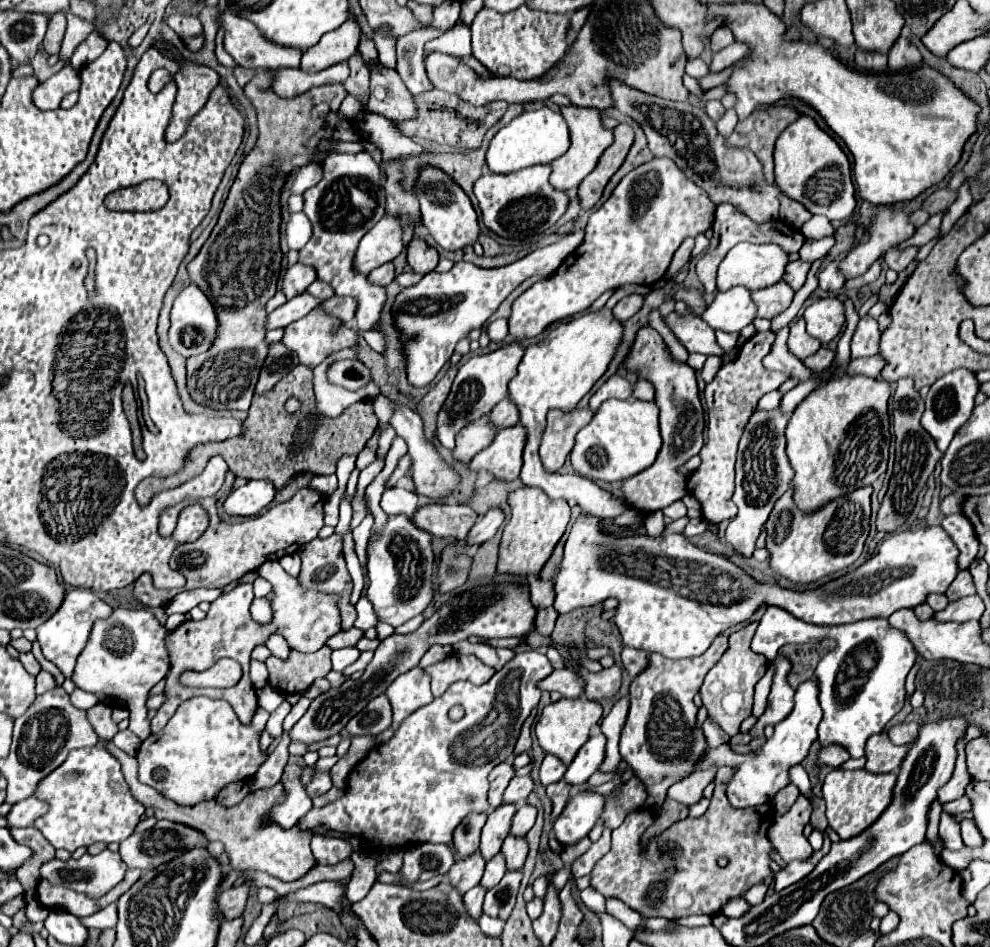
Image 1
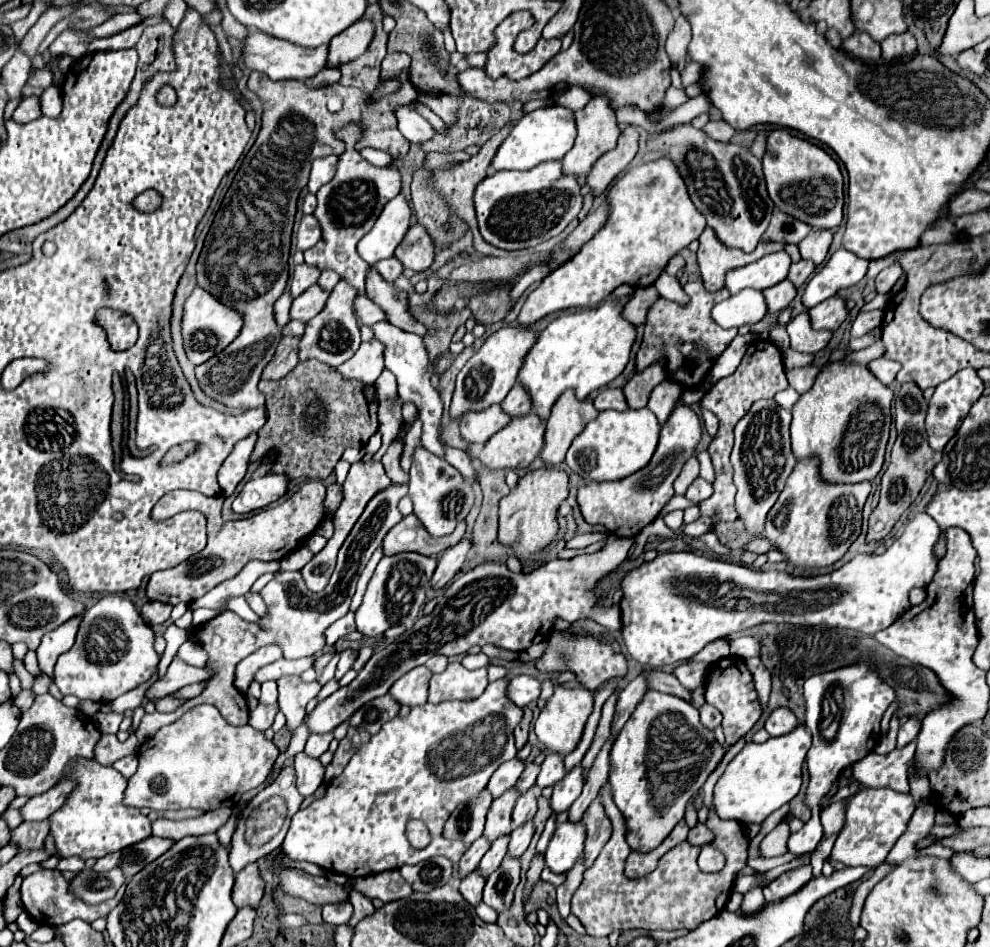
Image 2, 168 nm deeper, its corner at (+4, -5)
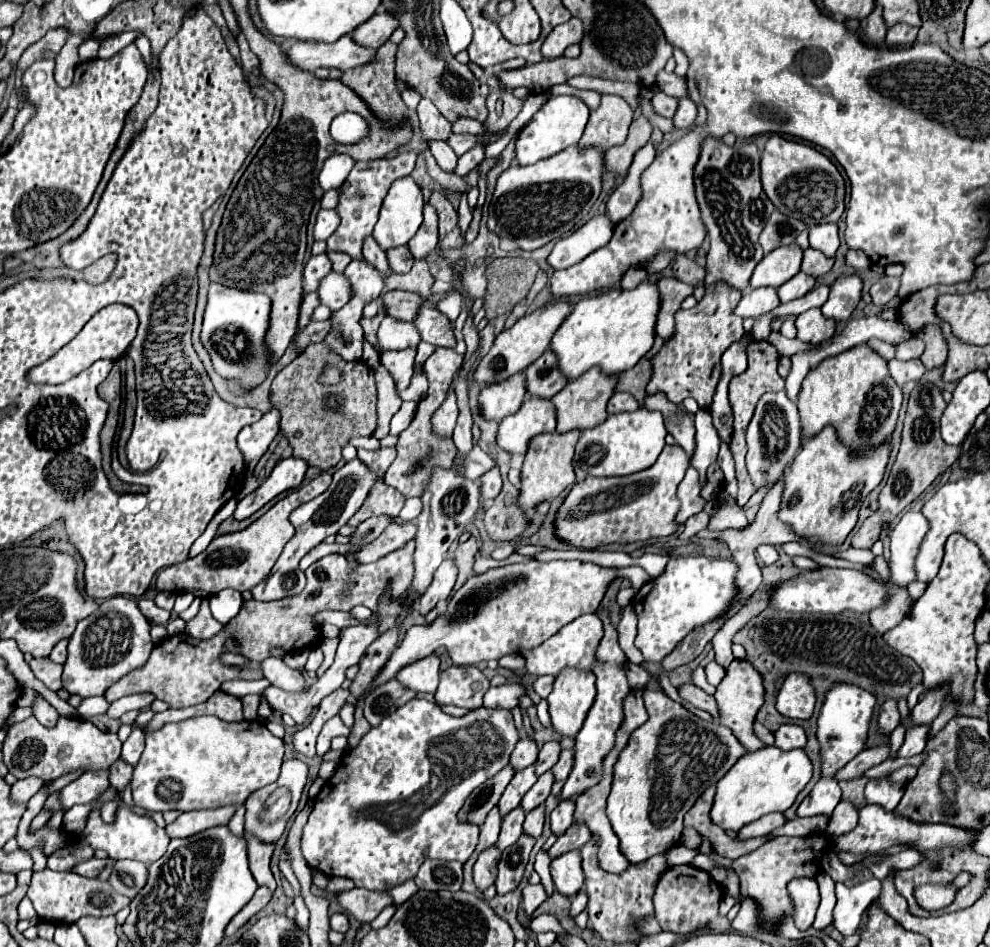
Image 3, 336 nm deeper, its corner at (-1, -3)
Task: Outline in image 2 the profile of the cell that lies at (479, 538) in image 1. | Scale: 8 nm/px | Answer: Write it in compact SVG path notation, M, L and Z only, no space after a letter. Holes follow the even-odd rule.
M464 537L458 545L444 551L442 557L438 559L438 567L434 571L434 577L432 577L430 585L432 587L444 587L462 569L462 565L464 565L464 561L466 561L472 547L474 547L474 541Z

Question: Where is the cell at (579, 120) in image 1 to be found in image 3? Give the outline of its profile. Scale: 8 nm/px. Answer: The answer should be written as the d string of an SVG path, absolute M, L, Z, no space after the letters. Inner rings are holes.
M603 95L601 105L589 117L589 123L585 127L579 145L581 147L599 145L603 149L623 145L631 121L633 121L633 109L623 97Z

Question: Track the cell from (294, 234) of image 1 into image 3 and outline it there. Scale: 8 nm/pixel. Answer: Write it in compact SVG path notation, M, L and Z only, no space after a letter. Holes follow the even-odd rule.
M321 209L317 215L317 223L315 223L315 239L329 239L333 235L333 231L339 227L341 219L337 215L337 209Z

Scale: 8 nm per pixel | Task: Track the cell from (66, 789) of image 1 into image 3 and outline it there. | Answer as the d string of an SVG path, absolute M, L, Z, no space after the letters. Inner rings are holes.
M109 789L95 803L91 803L91 815L89 815L87 827L83 831L83 841L89 843L93 849L105 849L111 859L137 859L137 861L143 861L147 865L157 861L165 853L165 847L171 841L169 835L161 827L157 827L151 817L135 815L123 801L119 801L119 813L117 813L115 823L111 823L111 825L103 823L99 817L99 807L105 801L113 801L113 799L119 799L119 795L113 789Z

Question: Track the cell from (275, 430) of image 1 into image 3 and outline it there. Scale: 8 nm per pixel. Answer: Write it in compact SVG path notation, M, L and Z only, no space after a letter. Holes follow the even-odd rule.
M323 343L309 345L273 379L271 403L281 411L281 429L293 447L293 455L323 471L339 463L341 449L351 437L371 435L377 427L377 387L373 371L365 363L345 363ZM323 365L341 367L343 381L331 387L321 385L317 379Z

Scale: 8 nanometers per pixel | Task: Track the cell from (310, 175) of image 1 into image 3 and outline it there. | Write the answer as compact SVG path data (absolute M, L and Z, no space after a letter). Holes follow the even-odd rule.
M343 153L331 155L331 157L325 161L325 165L323 165L321 173L319 173L319 183L321 183L321 187L323 187L325 191L335 189L335 187L341 187L341 183L347 179L347 175L349 175L349 171L353 169L353 165L355 165L355 161L353 161L349 155L343 155Z

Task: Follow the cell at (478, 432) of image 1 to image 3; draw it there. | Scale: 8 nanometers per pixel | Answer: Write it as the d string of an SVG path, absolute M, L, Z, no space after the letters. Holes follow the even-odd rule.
M525 371L511 375L505 379L505 383L485 387L479 395L479 405L481 413L485 419L497 419L501 421L503 417L515 413L525 397Z

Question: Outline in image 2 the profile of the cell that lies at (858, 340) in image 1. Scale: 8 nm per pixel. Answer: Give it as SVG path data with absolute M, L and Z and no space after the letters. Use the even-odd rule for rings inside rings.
M882 309L878 311L870 311L870 313L860 313L856 317L856 321L852 323L852 329L850 329L850 335L852 337L862 337L866 335L868 331L872 331L876 325L882 323Z

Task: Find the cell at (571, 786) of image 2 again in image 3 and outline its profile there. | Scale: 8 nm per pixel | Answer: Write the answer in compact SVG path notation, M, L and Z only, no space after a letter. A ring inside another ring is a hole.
M561 801L557 805L557 809L551 813L551 831L553 835L563 835L571 823L573 823L573 809L575 809L575 803L573 801Z

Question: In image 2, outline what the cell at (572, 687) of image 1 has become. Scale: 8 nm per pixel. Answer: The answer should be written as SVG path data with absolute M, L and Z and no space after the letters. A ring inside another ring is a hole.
M518 675L510 681L508 687L508 697L518 705L526 707L532 701L538 701L540 697L540 681L530 675Z

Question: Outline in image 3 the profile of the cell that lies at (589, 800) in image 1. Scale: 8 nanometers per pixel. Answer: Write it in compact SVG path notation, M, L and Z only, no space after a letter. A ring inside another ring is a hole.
M569 851L569 853L553 859L551 861L551 877L553 877L555 889L561 895L573 897L575 893L579 893L585 883L579 851Z

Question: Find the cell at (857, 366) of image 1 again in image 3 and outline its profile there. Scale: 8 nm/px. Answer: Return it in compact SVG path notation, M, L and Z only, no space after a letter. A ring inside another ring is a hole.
M891 359L889 361L889 373L891 373L891 377L895 379L897 385L905 385L907 381L921 379L921 375L925 373L925 367L919 359L911 359L911 361Z

